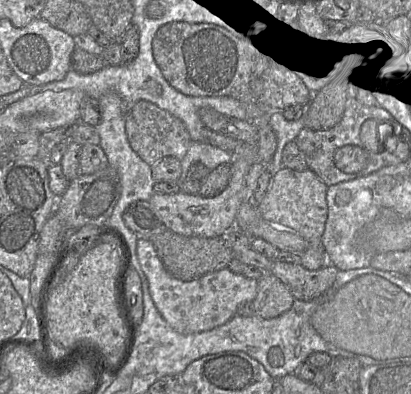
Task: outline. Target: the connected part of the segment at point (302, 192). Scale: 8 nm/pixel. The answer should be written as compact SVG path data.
M283 166L274 174L266 196L256 205L264 220L305 239L308 246L301 255L301 265L312 271L327 264L323 246L323 233L328 219L327 190L328 186L310 168L298 171Z

